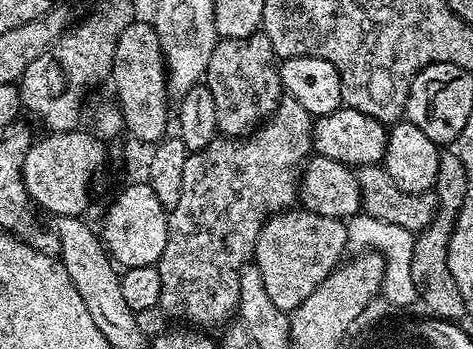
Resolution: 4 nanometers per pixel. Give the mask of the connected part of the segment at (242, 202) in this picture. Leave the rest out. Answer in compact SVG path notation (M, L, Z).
M284 96L265 125L249 136L241 140L215 136L208 148L187 153L180 200L168 210L168 244L164 244L164 252L157 264L160 272L160 300L157 306L165 312L167 319L179 318L182 321L179 323L204 328L202 326L221 327L237 315L240 276L242 270L251 265L260 228L264 228L271 214L293 207L299 201L298 188L306 160L313 150L314 118L304 104Z

